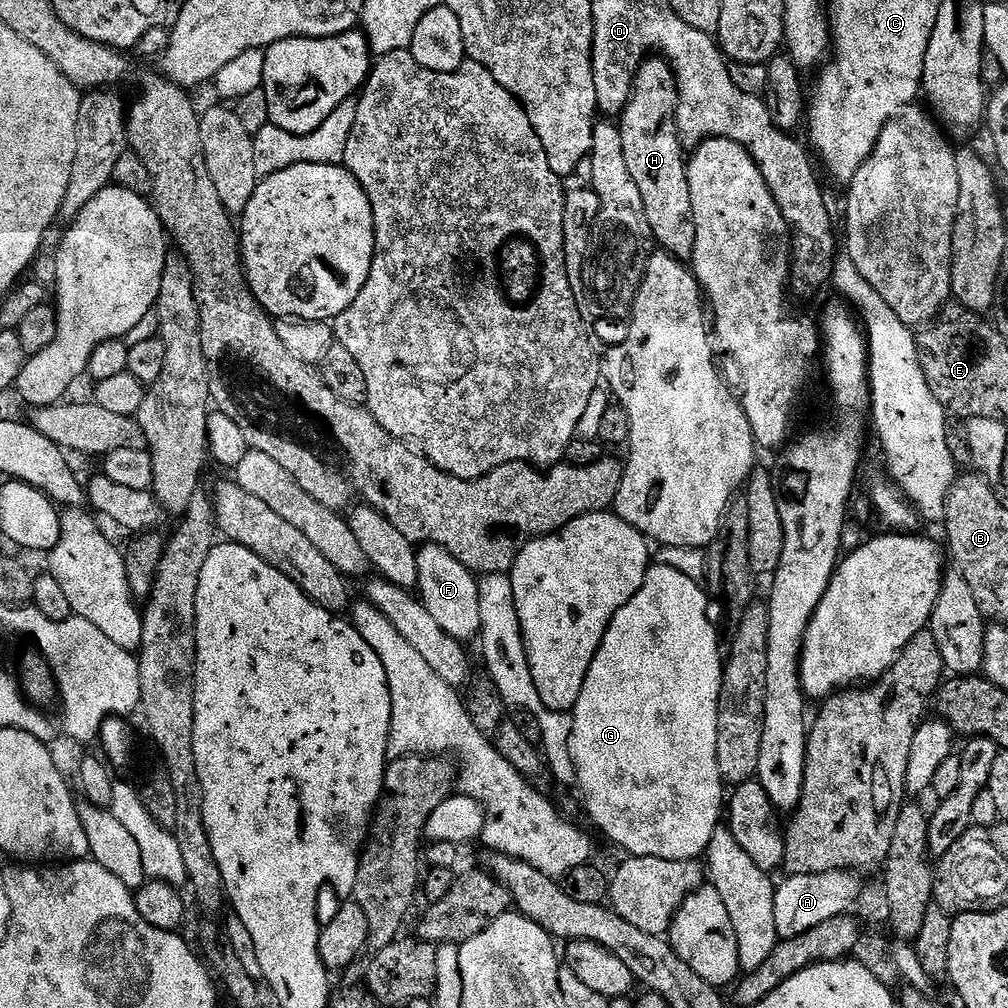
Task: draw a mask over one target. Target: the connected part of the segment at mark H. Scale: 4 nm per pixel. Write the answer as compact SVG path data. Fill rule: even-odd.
M649 58L640 66L636 81L632 84L632 97L618 117L618 127L622 138L622 154L630 170L630 178L638 182L642 194L644 213L652 231L653 241L663 251L669 252L678 260L691 261L696 242L694 214L690 206L690 182L688 181L688 161L686 149L680 143L680 131L676 125L676 107L680 101L680 85L672 65L663 58Z

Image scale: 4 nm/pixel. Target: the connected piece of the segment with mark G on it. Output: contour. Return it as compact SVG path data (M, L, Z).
M653 563L638 594L634 594L634 598L630 598L630 602L626 602L626 606L622 606L622 610L614 614L602 638L600 649L596 651L594 662L590 662L582 694L578 694L576 707L570 713L570 758L574 758L576 784L584 795L588 816L618 847L625 848L629 857L649 856L667 860L699 861L707 853L710 838L714 838L714 830L722 824L722 813L726 808L726 785L718 774L718 706L724 677L724 660L722 648L720 652L720 640L716 637L716 628L708 617L709 593L704 593L700 587L701 581L686 578L686 574L680 573L679 570L670 570L670 566Z

